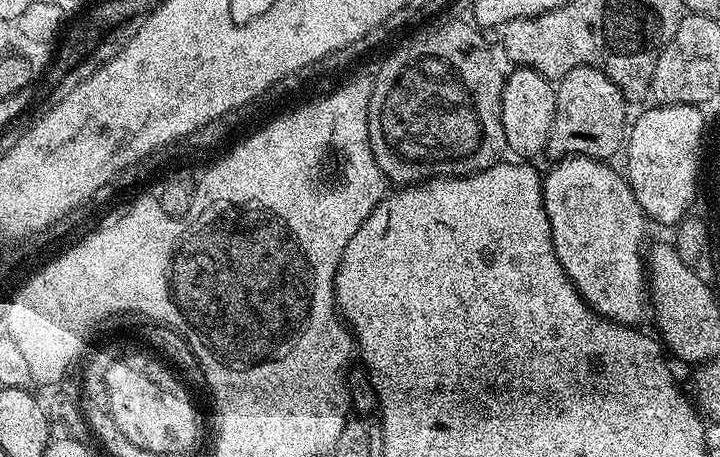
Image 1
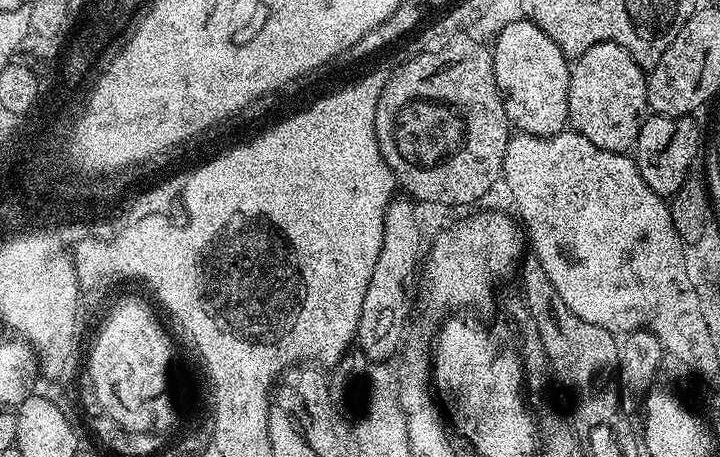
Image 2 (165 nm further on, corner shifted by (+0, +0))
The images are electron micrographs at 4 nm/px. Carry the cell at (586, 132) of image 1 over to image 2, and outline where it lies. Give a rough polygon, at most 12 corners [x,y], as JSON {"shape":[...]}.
{"shape":[[598,42],[570,64],[568,124],[627,153],[649,115],[645,69]]}

